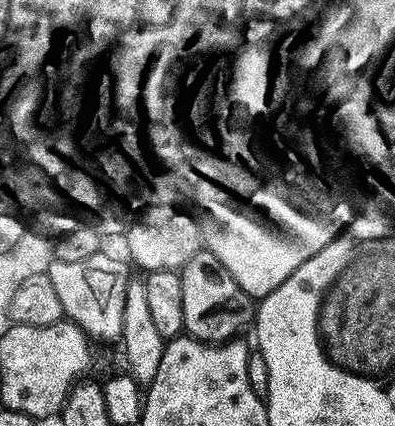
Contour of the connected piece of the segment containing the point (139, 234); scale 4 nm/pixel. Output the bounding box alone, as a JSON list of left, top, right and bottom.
[124,203,204,273]

